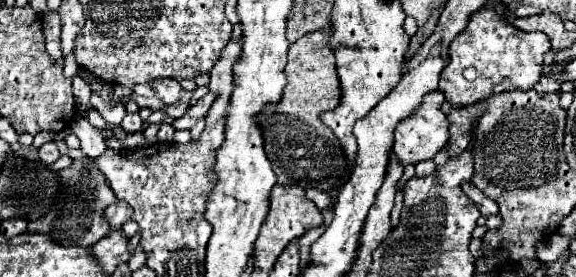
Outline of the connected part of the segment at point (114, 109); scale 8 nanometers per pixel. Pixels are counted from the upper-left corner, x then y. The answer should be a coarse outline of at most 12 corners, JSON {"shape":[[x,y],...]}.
{"shape":[[97,93],[87,103],[113,125],[125,117],[125,107],[109,103]]}

